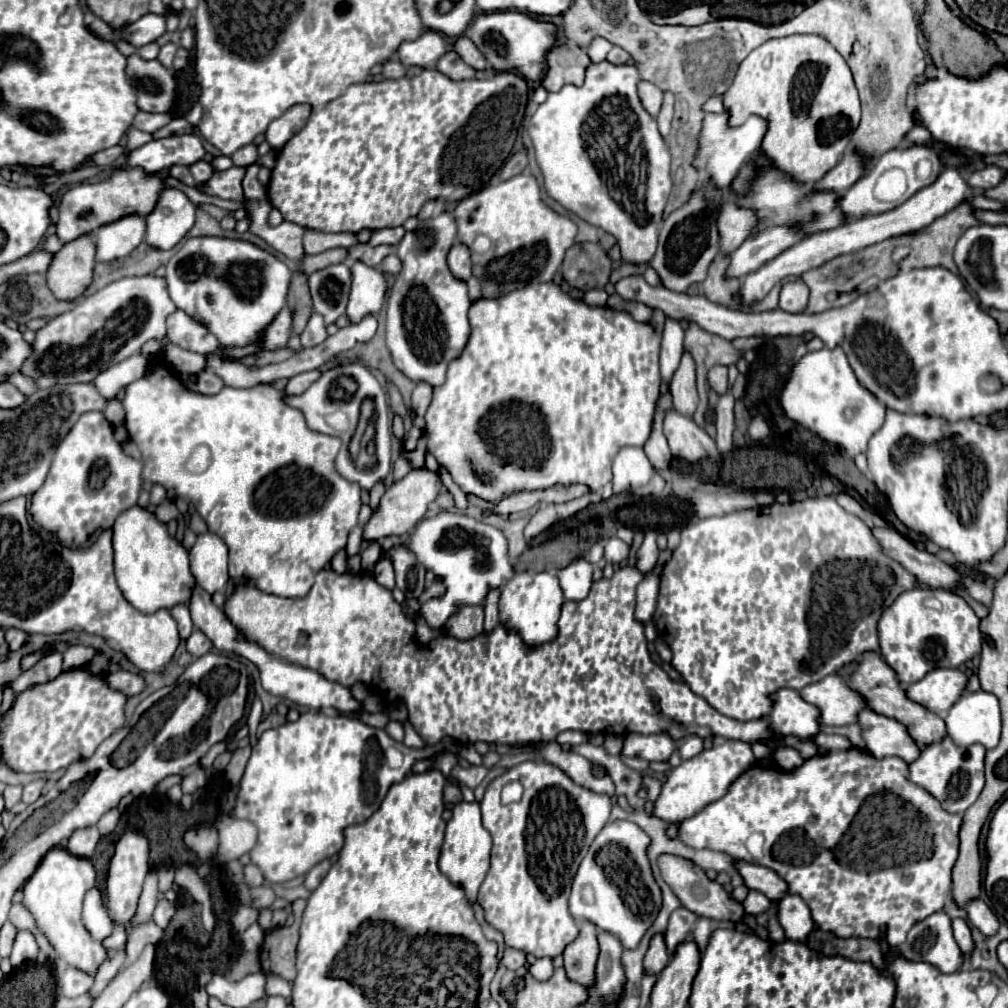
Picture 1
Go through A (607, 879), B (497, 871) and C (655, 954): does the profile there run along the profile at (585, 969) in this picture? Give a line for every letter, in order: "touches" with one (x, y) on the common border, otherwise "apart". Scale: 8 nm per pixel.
A: touches (590, 922)
B: touches (572, 939)
C: apart

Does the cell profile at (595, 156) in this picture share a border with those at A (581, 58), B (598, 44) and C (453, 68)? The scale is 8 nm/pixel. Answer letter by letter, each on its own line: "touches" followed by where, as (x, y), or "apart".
A: touches (571, 83)
B: touches (598, 62)
C: apart

